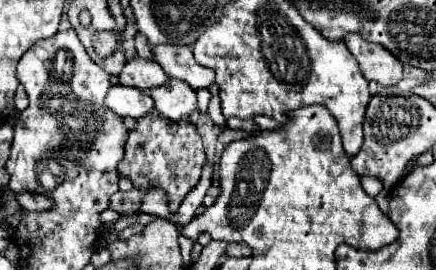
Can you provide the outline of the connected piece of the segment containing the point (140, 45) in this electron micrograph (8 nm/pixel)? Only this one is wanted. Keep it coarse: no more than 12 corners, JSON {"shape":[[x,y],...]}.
{"shape":[[135,35],[135,48],[139,57],[151,60],[153,53],[146,37]]}

